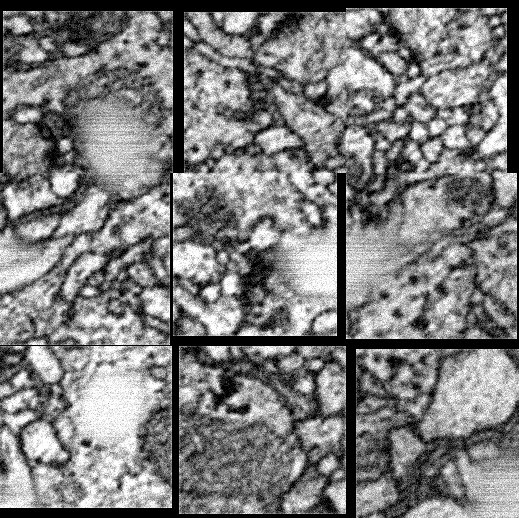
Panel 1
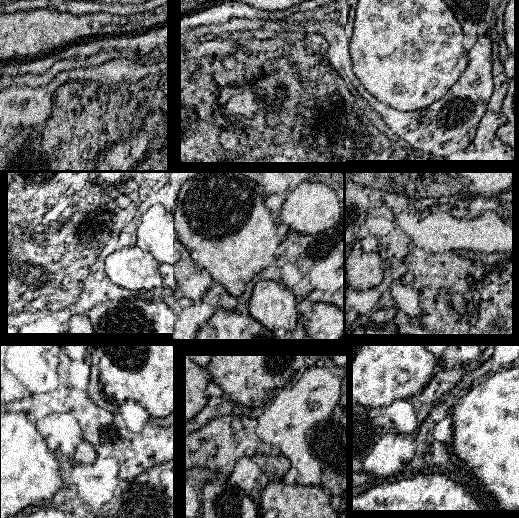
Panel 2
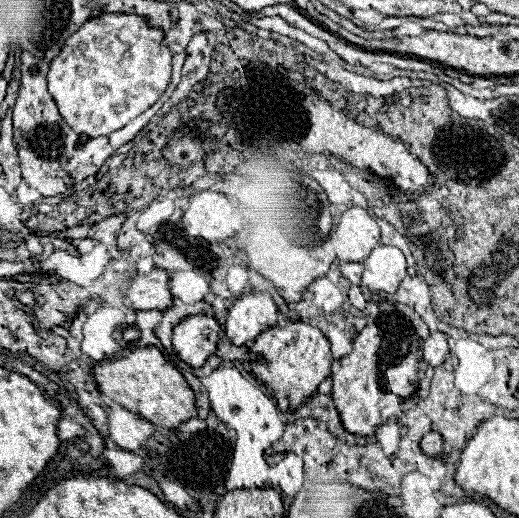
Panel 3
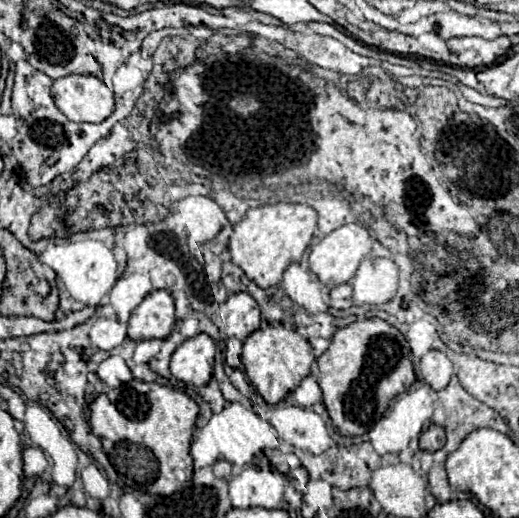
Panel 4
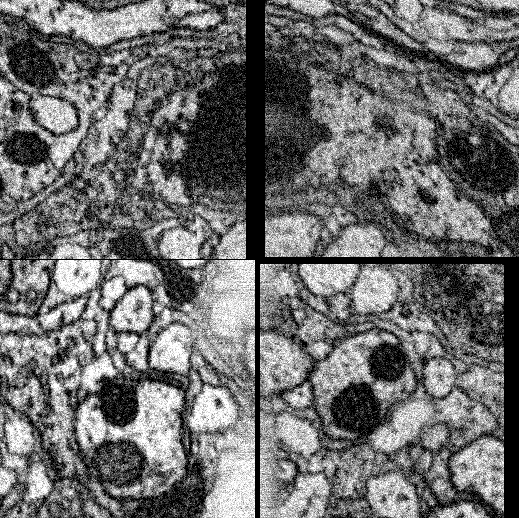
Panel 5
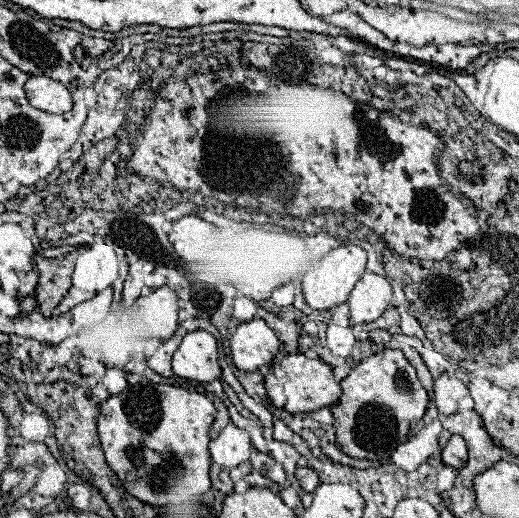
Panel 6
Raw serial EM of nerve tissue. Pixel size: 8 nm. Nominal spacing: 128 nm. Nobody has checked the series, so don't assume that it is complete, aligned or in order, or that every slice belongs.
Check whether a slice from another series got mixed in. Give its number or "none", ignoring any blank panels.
1

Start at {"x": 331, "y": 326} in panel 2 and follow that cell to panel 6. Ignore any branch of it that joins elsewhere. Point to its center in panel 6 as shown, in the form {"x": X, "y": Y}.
{"x": 196, "y": 358}

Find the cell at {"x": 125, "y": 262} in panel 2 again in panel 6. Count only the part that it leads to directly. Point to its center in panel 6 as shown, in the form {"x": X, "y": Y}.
{"x": 370, "y": 299}

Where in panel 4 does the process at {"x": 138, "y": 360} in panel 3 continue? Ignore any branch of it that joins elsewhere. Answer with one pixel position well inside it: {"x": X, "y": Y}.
{"x": 145, "y": 428}

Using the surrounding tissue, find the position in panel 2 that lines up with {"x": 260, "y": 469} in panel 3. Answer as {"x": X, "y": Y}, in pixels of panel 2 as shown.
{"x": 284, "y": 467}

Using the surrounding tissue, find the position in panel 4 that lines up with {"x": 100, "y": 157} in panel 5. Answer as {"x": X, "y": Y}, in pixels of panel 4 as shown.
{"x": 120, "y": 148}

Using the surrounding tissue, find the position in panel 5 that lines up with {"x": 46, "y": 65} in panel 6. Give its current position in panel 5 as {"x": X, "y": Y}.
{"x": 44, "y": 88}

